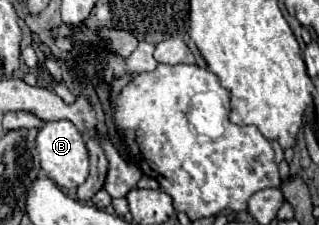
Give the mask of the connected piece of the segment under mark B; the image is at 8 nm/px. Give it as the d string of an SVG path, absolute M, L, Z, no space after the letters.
M57 120L57 122L45 122L45 126L39 130L37 140L35 140L37 152L39 152L39 162L41 168L45 170L45 174L49 178L55 180L57 186L61 188L79 188L87 176L89 176L89 156L87 156L87 148L83 142L81 132L75 128L75 124L71 124L69 120Z

